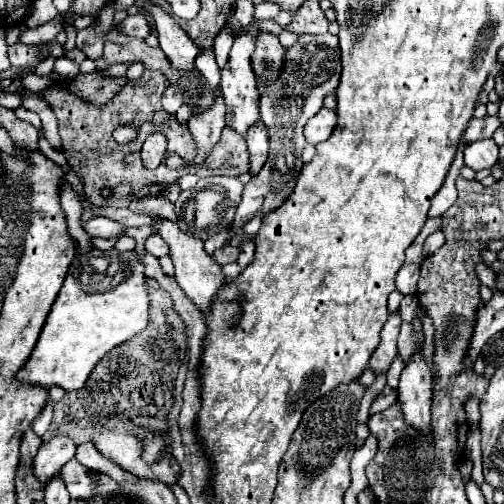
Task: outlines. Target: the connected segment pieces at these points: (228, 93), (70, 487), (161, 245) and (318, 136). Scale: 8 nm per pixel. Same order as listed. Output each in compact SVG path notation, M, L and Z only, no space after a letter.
M251 23L249 33L241 35L235 39L229 61L225 69L221 71L221 95L225 97L225 107L227 107L227 127L235 129L239 135L245 135L251 125L259 121L259 93L257 93L257 83L255 83L255 73L251 69L251 53L255 51L255 37L259 29L255 23Z
M69 461L61 467L59 473L61 481L65 481L67 491L71 493L73 499L89 499L95 495L95 487L93 487L93 477L89 475L89 469L83 467L79 461Z
M151 233L147 237L147 241L145 241L145 251L151 253L151 255L155 255L155 257L163 257L163 255L169 253L169 247L165 245L165 241L157 233Z
M323 107L323 109L321 109L317 115L313 115L313 119L309 119L307 125L305 125L305 131L303 131L303 133L305 133L307 143L317 145L317 143L321 143L321 141L327 141L329 135L333 133L335 125L337 125L337 113Z

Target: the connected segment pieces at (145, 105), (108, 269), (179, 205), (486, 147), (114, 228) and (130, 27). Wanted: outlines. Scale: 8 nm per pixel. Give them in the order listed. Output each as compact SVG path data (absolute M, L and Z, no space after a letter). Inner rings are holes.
M143 71L143 75L127 83L105 107L97 109L79 97L71 95L65 85L53 85L45 89L45 101L51 105L53 113L57 115L59 121L59 135L63 135L63 151L67 157L67 163L71 169L79 175L83 181L83 191L89 203L97 207L127 207L133 199L149 197L149 195L159 195L165 189L165 183L157 183L155 171L149 171L143 167L139 151L143 141L151 133L165 133L169 139L169 155L179 155L183 161L193 163L195 157L195 143L193 137L189 135L189 129L185 125L179 125L175 115L167 113L161 107L161 95L167 87L167 81L161 73L157 71ZM119 125L133 125L139 131L137 141L121 147L113 141L111 133ZM101 189L111 189L111 197L103 197Z
M93 249L91 253L77 255L75 261L69 265L67 277L63 281L59 297L55 299L55 303L47 315L47 321L39 335L39 341L37 341L33 353L29 355L27 363L19 369L17 379L23 383L39 385L43 389L49 389L53 385L57 385L65 391L81 389L85 385L89 373L93 371L93 367L105 353L109 353L119 343L133 339L137 333L141 333L147 327L149 297L147 297L145 281L147 279L143 275L143 265L135 259L133 251L127 251L123 257L119 257L119 253L115 249L111 249L111 251Z
M207 177L199 179L197 185L189 191L181 191L179 199L175 201L175 213L177 213L177 225L181 231L189 233L191 237L197 237L201 241L207 241L211 235L227 231L233 223L235 209L241 201L243 185L237 177Z
M493 139L473 141L465 147L465 165L473 171L491 169L499 161L499 147Z
M93 217L83 223L83 229L89 237L113 238L119 233L123 233L123 227L117 221L105 219L105 217Z
M141 15L127 17L127 21L121 23L117 29L119 29L123 35L129 35L129 37L141 37L141 39L145 39L145 37L151 33L147 21L145 21Z

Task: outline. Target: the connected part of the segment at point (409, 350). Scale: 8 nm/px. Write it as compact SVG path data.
M403 323L401 325L401 333L399 333L399 343L397 343L397 353L403 359L403 363L409 363L409 357L413 357L419 349L421 349L421 341L415 339L415 329L411 323Z

